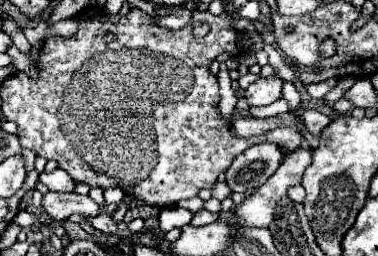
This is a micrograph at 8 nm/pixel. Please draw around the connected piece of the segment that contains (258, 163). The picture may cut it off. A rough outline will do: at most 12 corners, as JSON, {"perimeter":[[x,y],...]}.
{"perimeter":[[275,142],[241,152],[227,170],[231,192],[263,186],[285,160]]}

